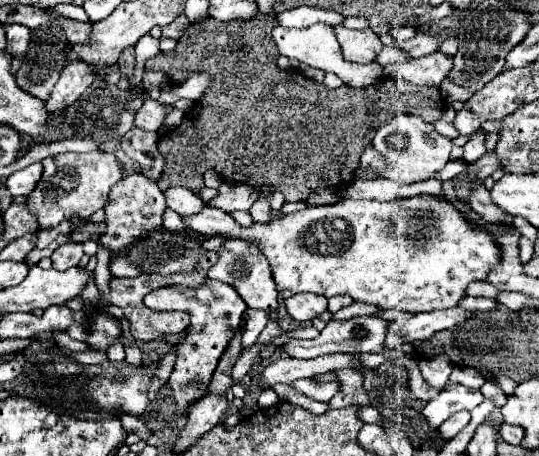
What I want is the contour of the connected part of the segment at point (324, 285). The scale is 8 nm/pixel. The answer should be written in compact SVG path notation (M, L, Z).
M435 196L407 198L401 208L397 200L341 200L333 206L313 206L287 214L283 220L271 220L269 224L251 224L251 228L241 228L229 214L209 206L193 216L181 216L181 220L189 230L203 236L229 236L255 242L267 256L277 290L283 298L299 292L313 292L325 298L349 294L357 302L369 302L383 306L385 310L391 308L403 312L429 312L457 306L465 296L467 284L483 280L487 270L499 264L501 254L487 230L481 230L465 220L465 216L455 214L447 202L439 202Z

